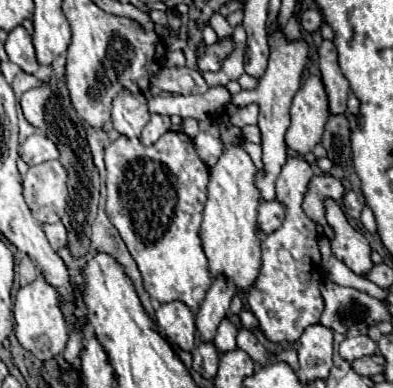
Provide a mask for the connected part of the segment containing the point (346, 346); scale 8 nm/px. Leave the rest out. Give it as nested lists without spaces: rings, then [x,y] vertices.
[[[367,335],[345,337],[339,345],[339,355],[349,363],[353,363],[355,359],[361,359],[365,355],[373,355],[375,351],[377,351],[377,343]]]

